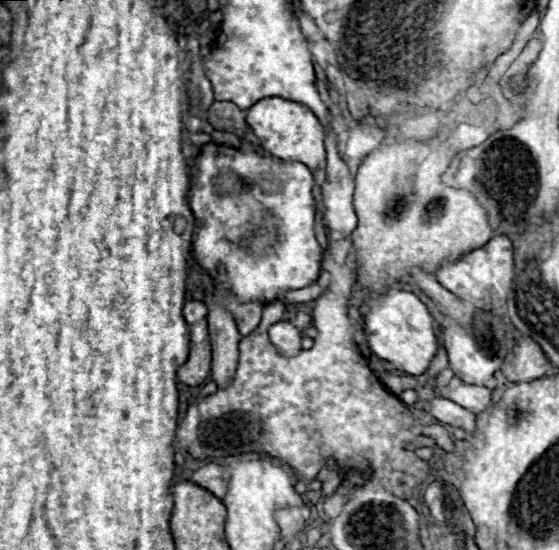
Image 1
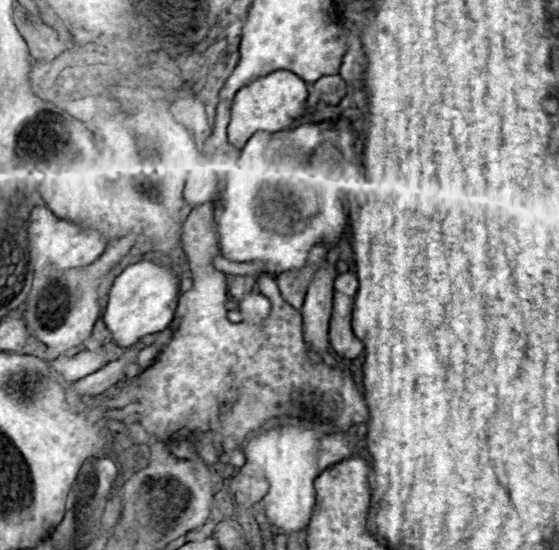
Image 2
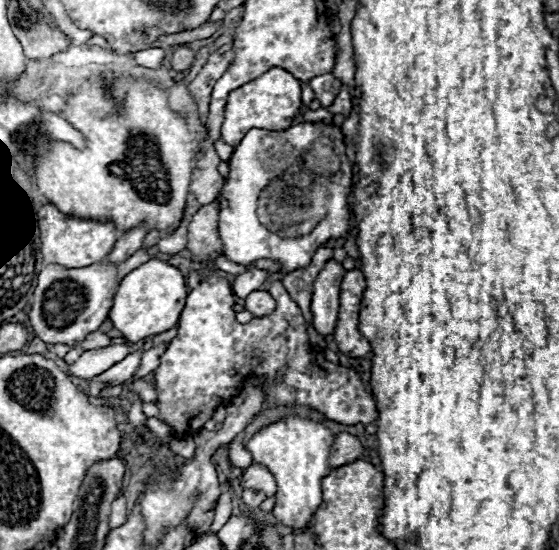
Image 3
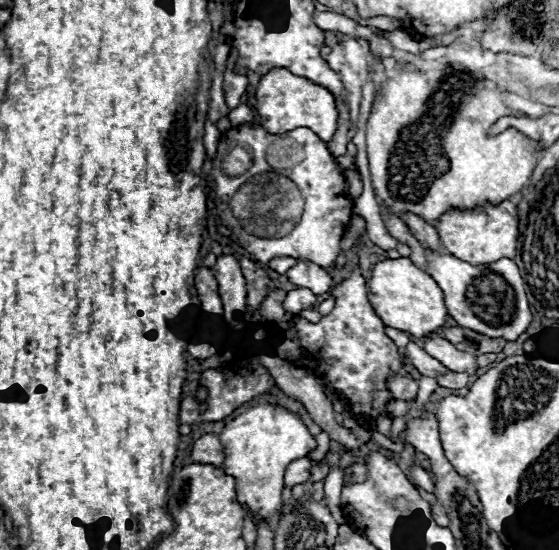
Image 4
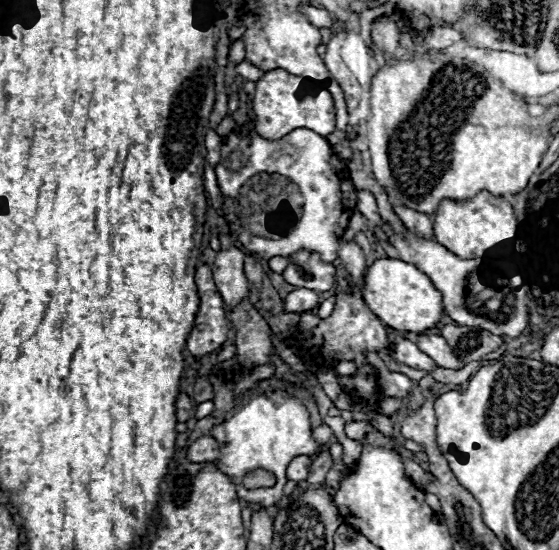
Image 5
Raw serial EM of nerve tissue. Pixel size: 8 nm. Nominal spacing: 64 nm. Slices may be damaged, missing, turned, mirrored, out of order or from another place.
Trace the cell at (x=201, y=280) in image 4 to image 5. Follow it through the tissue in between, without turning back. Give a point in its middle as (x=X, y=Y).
(x=210, y=330)

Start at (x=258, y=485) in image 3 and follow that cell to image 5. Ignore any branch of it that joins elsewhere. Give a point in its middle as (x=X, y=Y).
(x=298, y=469)

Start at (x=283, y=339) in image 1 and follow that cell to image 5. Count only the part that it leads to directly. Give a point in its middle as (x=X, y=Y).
(x=301, y=301)

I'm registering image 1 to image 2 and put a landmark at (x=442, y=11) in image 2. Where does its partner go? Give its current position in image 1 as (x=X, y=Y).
(x=111, y=37)

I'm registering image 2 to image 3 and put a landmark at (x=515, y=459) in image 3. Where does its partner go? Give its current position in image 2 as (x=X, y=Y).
(x=509, y=459)

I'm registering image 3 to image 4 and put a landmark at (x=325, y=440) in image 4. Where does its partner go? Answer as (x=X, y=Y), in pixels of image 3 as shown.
(x=233, y=440)

